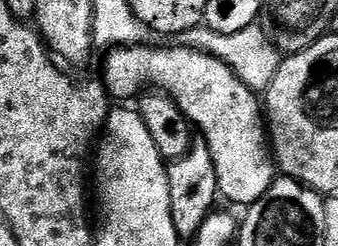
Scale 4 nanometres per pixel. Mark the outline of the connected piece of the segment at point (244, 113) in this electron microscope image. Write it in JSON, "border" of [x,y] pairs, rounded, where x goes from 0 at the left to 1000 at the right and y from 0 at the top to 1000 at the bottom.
{"border":[[[530,179],[462,183],[328,199],[311,224],[308,346],[317,382],[337,407],[405,402],[441,366],[494,382],[627,618],[648,793],[713,846],[737,846],[784,797],[817,720],[817,663],[805,638],[781,431],[766,386],[731,354],[675,260],[604,207]]]}

